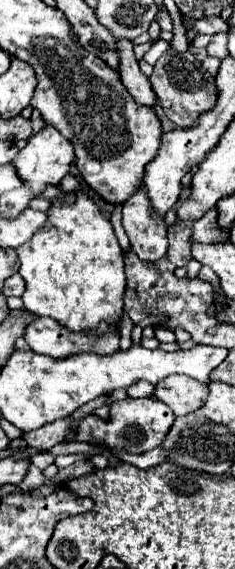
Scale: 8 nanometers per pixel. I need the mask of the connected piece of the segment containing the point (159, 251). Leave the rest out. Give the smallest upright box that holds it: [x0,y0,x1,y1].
[122,186,168,262]

